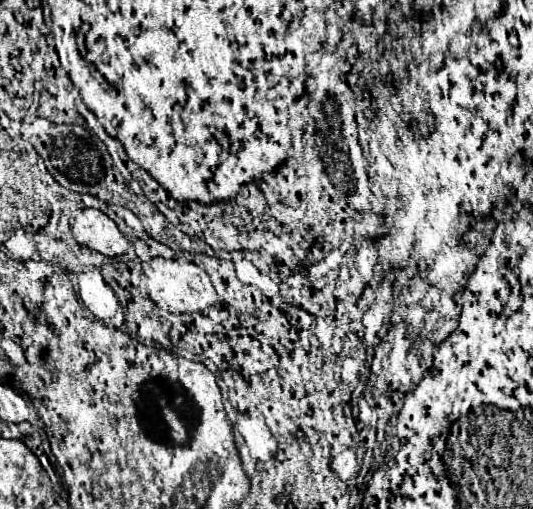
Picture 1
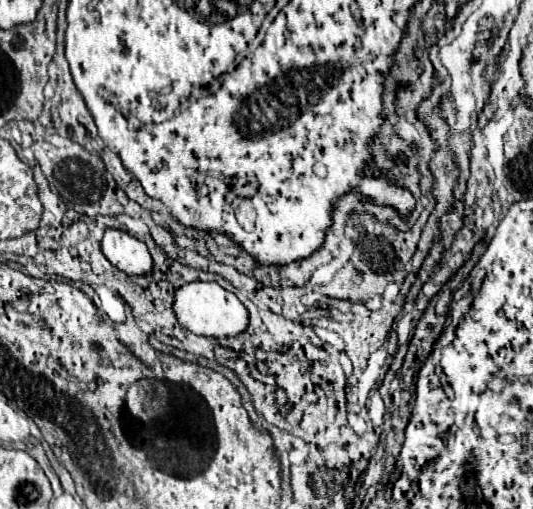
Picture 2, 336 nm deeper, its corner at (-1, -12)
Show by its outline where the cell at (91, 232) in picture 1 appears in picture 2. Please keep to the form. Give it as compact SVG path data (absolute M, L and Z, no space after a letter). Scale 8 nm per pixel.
M107 228L101 248L105 258L119 270L123 270L129 276L135 274L147 274L151 272L153 260L145 246L145 242L133 238L131 234L115 228Z

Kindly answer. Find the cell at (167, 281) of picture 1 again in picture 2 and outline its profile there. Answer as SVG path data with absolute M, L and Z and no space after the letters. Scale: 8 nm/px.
M189 282L183 284L181 288L175 290L175 302L173 302L173 312L175 318L181 326L191 330L193 334L199 336L213 336L213 338L223 338L223 336L237 336L247 328L247 308L237 300L235 294L223 290L217 282Z

